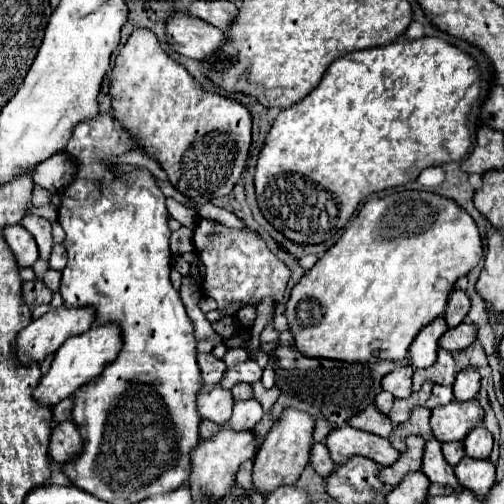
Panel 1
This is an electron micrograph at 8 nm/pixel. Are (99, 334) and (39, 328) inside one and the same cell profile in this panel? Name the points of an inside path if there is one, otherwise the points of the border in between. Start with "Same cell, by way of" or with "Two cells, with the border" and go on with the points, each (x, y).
Two cells, with the border (55, 354), (66, 342), (66, 339), (88, 331), (95, 324)

